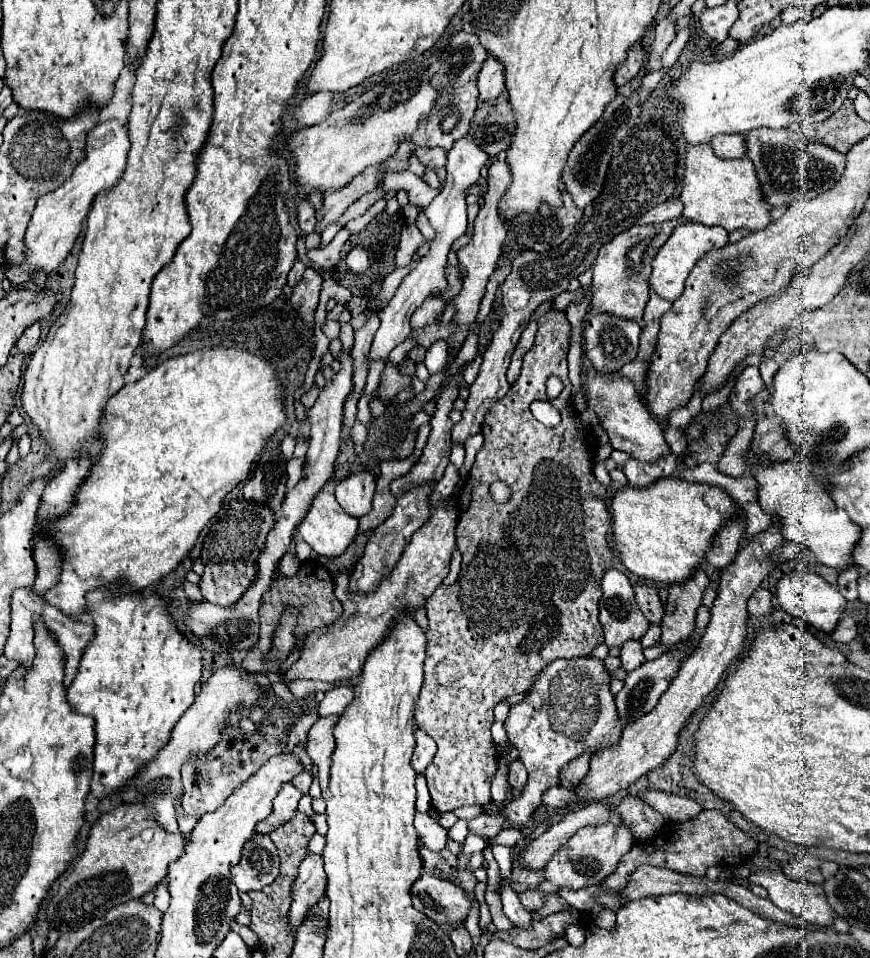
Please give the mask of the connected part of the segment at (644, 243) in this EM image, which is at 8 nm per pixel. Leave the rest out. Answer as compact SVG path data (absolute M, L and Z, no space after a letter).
M684 218L670 220L664 224L648 224L638 226L634 224L630 230L618 234L618 238L612 238L606 246L602 246L594 266L592 266L592 298L590 298L590 312L606 312L614 314L618 318L626 320L642 320L644 306L650 298L648 278L652 274L652 260L660 246L670 238L672 230L686 222Z

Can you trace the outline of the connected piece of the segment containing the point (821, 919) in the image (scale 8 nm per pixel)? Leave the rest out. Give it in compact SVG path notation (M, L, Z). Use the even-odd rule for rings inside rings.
M762 870L748 876L750 884L760 884L768 890L768 898L782 910L792 912L804 918L810 924L832 926L834 910L826 902L826 894L822 886L800 884L786 878L782 872Z

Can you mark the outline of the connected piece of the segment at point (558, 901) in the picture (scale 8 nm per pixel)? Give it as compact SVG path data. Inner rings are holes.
M548 894L548 896L544 898L542 908L538 908L536 912L538 912L540 916L550 916L550 914L562 912L562 910L566 910L566 908L568 908L568 904L566 904L564 898L560 898L558 894Z

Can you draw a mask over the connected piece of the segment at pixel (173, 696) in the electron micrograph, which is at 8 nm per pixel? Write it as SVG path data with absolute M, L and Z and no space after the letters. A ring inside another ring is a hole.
M108 586L106 590L100 590L100 592L90 592L86 598L88 598L88 614L90 618L94 620L94 628L96 628L96 636L94 640L88 644L88 648L84 650L82 654L82 660L80 660L80 668L78 668L78 676L74 678L74 682L70 684L68 692L66 692L66 698L68 698L68 704L74 708L74 712L78 714L86 714L86 716L92 716L94 722L96 722L96 744L94 744L94 776L92 776L92 796L102 800L106 798L108 794L112 792L118 792L126 786L126 782L130 778L134 778L142 766L146 762L150 762L160 748L164 748L170 740L170 732L172 728L176 726L176 722L180 720L180 716L192 706L194 702L194 696L196 696L196 684L200 682L200 674L202 674L202 654L200 650L196 650L194 644L190 644L186 640L184 634L178 632L178 628L174 626L174 618L166 612L166 600L162 600L160 596L144 596L140 600L140 594L114 594L114 588L116 586Z

